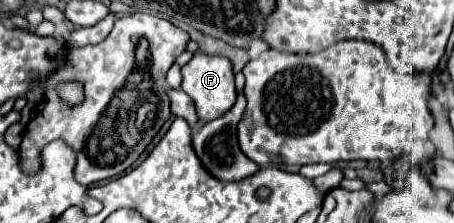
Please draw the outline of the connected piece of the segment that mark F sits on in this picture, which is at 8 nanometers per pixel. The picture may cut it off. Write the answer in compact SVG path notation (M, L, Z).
M195 53L193 59L181 67L181 75L183 75L183 91L193 99L195 109L197 109L197 117L199 117L199 127L223 117L233 105L235 105L235 77L233 77L233 69L231 69L231 61L225 57L217 57L217 55L205 55L205 53Z

